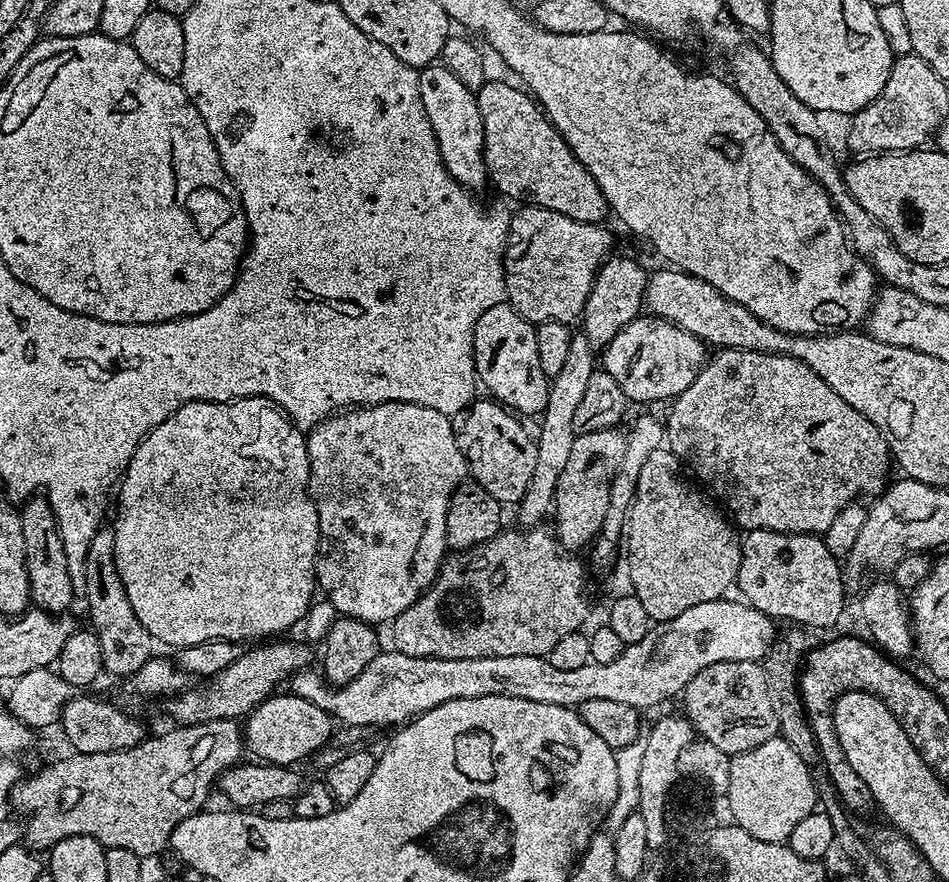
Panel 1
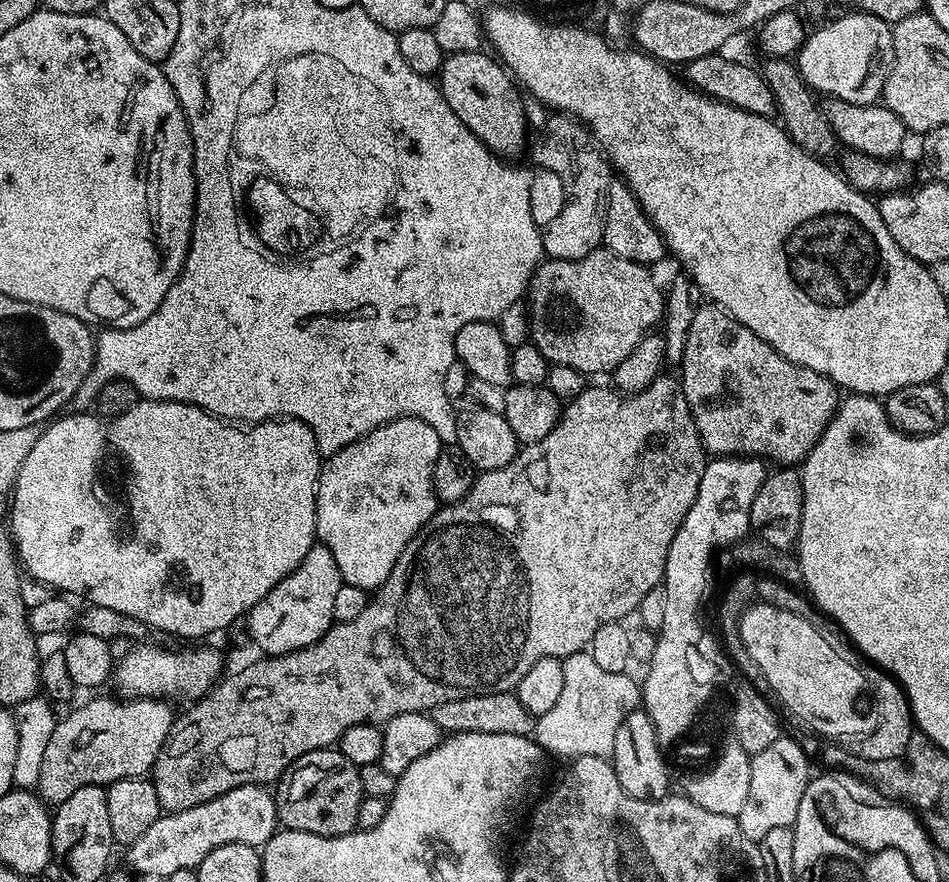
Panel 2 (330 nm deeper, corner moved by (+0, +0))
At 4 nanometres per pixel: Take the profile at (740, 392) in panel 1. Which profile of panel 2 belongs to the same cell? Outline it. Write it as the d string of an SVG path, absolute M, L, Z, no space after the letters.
M702 306L698 310L698 314L694 314L694 322L690 322L690 334L686 338L686 350L682 361L683 368L682 387L684 397L690 406L690 414L694 418L694 426L698 426L698 434L704 451L712 458L717 456L750 456L763 458L776 466L799 465L808 457L808 452L815 446L820 435L826 430L826 426L832 420L832 415L836 413L837 404L842 399L837 385L832 383L832 379L829 376L823 376L806 366L798 366L794 362L790 362L785 356L778 354L778 350L774 350L766 342L762 342L762 338L758 338L758 334L754 334L754 330L739 324L729 312L725 312L719 306Z

